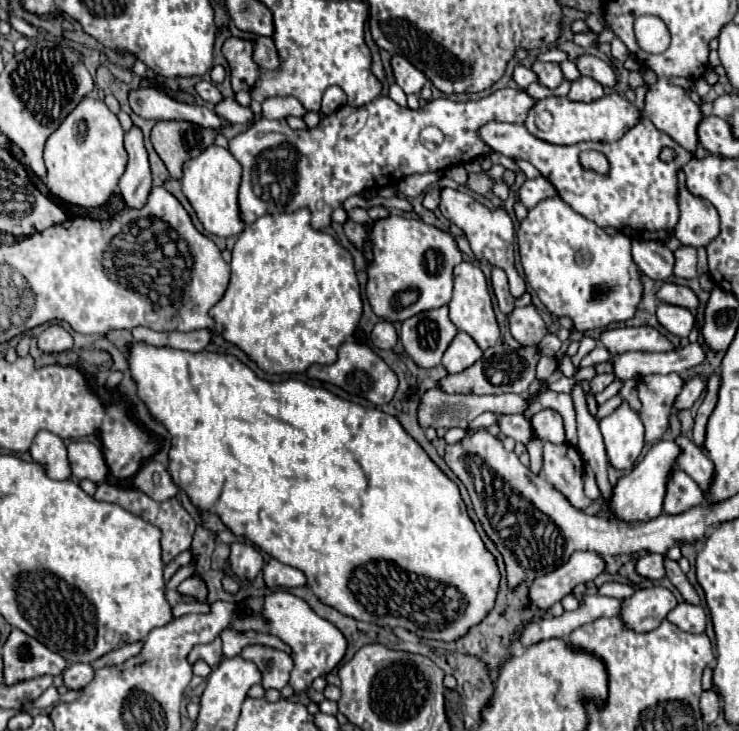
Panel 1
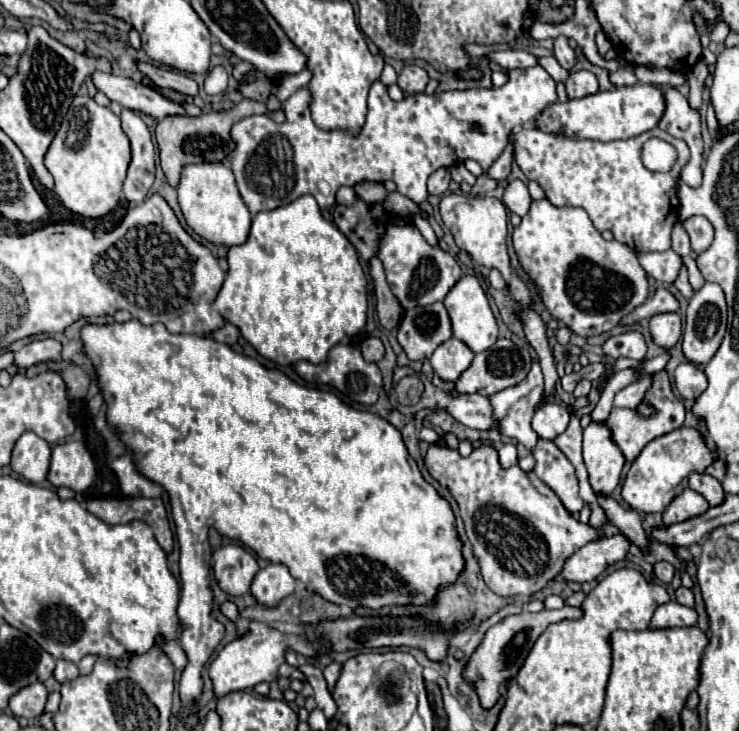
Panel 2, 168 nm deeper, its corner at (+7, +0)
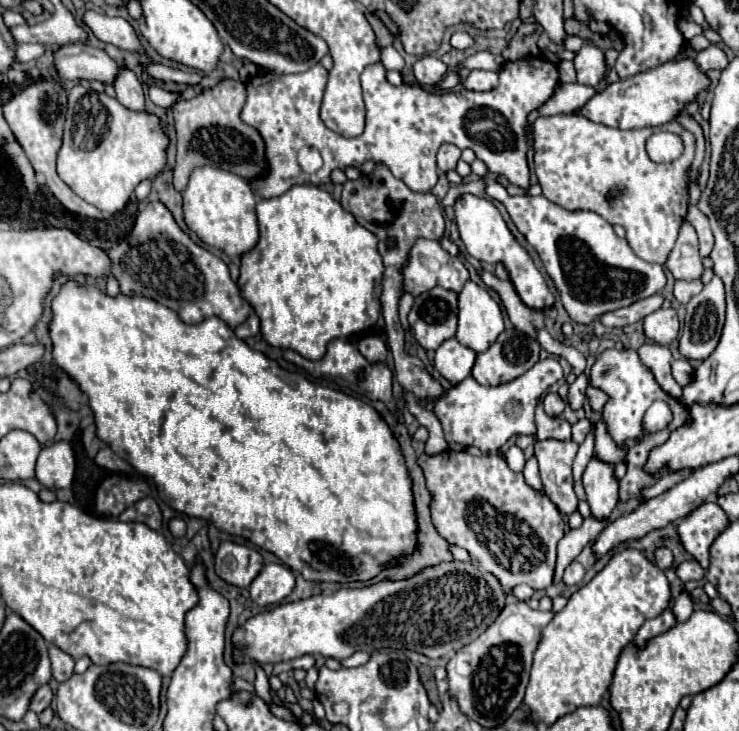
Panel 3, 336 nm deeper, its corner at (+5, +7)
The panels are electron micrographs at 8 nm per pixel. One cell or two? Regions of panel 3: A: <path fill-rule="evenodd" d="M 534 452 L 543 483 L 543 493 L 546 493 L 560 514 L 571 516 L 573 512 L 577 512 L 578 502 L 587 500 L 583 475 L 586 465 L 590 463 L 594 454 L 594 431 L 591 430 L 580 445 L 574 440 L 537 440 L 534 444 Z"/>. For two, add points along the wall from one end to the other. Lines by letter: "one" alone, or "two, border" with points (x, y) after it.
A: two, border (579, 445), (572, 463), (572, 488), (579, 500)

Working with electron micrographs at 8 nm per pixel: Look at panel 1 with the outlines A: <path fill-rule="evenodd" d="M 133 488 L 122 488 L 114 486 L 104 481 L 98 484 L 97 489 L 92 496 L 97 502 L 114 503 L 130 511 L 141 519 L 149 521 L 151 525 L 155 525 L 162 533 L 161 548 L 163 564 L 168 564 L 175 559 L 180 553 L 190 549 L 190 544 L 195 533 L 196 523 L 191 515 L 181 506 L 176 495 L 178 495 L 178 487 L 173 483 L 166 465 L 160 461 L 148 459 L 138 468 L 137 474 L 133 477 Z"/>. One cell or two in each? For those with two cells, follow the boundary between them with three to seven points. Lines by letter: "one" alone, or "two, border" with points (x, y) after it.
A: two, border (133, 488), (137, 488), (158, 501), (174, 497)

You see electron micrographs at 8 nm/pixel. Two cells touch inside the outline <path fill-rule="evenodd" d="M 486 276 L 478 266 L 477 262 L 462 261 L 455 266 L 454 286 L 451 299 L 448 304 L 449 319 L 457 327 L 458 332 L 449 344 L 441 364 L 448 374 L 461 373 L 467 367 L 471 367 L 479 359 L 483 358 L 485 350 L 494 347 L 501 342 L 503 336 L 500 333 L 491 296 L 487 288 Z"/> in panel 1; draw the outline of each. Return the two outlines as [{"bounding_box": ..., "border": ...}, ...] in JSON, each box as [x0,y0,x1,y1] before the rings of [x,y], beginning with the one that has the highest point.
[{"bounding_box":[448,261,503,350],"border":[[[462,261],[455,266],[454,286],[451,299],[448,304],[449,319],[457,327],[458,331],[464,331],[471,335],[477,346],[485,350],[494,347],[501,342],[503,336],[500,333],[491,296],[487,288],[486,276],[478,266],[477,262]]]},{"bounding_box":[441,331,483,374],"border":[[[458,331],[453,342],[443,353],[441,364],[448,374],[461,373],[483,358],[483,352],[473,341],[471,335],[464,333],[464,331]]]}]

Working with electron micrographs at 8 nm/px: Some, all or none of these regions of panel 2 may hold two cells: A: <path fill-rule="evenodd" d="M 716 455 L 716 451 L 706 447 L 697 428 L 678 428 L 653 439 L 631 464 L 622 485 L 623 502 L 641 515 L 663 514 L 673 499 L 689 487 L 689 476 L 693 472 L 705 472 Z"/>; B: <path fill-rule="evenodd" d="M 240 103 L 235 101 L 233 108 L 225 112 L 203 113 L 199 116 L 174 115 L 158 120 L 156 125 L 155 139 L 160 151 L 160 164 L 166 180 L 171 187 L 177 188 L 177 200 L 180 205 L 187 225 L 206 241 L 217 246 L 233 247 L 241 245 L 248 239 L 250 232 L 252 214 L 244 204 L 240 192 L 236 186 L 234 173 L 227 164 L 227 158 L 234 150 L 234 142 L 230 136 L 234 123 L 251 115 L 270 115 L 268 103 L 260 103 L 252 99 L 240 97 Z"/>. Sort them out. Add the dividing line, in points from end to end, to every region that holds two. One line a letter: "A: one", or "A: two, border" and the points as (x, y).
A: one
B: two, border (225, 163), (223, 161), (189, 162), (180, 171), (177, 187)

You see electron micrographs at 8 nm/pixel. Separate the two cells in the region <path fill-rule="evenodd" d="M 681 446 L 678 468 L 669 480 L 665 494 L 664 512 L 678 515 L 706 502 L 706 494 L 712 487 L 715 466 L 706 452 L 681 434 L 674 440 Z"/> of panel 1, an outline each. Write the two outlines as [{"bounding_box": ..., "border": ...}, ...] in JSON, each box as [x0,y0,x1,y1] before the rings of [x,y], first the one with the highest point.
[{"bounding_box":[674,434,716,492],"border":[[[683,434],[674,441],[681,446],[680,458],[677,459],[678,469],[685,471],[703,492],[709,492],[716,474],[711,458]]]},{"bounding_box":[664,468,706,515],"border":[[[676,468],[669,480],[668,491],[665,494],[664,512],[669,515],[678,515],[706,502],[706,492],[698,487],[685,471]]]}]

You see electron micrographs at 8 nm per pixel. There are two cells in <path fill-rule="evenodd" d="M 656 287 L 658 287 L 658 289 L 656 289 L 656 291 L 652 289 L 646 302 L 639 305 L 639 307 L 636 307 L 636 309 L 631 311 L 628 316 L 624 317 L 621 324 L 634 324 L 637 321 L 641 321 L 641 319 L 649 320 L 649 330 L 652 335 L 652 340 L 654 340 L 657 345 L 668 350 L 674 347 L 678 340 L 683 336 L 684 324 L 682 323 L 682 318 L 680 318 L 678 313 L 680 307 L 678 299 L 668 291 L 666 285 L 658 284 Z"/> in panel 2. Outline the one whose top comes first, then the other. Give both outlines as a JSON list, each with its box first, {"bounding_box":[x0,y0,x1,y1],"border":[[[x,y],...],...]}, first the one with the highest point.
[{"bounding_box":[621,285,679,324],"border":[[[656,285],[658,289],[652,289],[649,298],[646,302],[636,307],[628,316],[622,319],[621,324],[634,324],[641,319],[650,320],[650,317],[657,315],[657,313],[669,313],[679,311],[679,301],[668,289],[666,285]]]},{"bounding_box":[650,312,684,349],"border":[[[678,312],[657,313],[650,317],[652,340],[665,349],[671,349],[683,336],[684,324]]]}]

